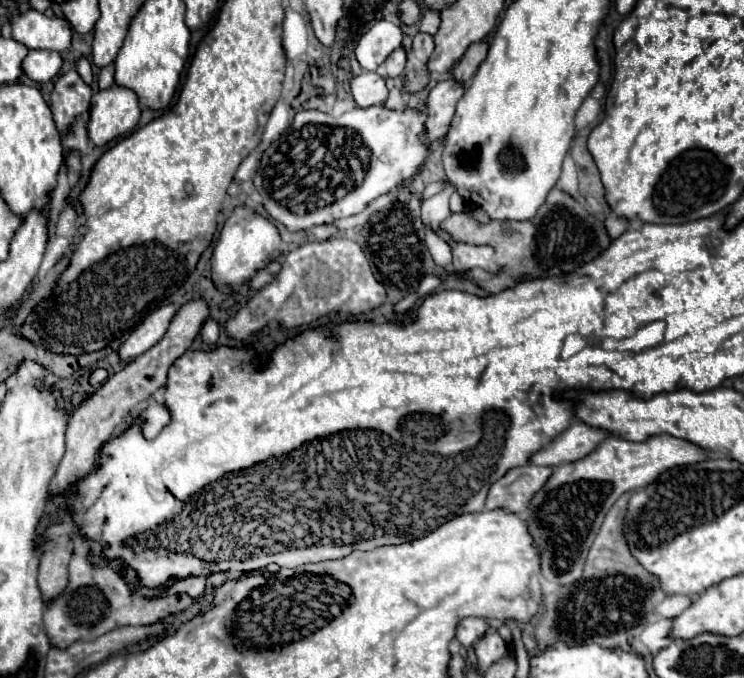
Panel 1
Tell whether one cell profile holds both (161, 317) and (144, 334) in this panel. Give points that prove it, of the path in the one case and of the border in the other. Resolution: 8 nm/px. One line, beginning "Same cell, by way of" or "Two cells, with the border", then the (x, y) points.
Same cell, by way of (158, 332)

